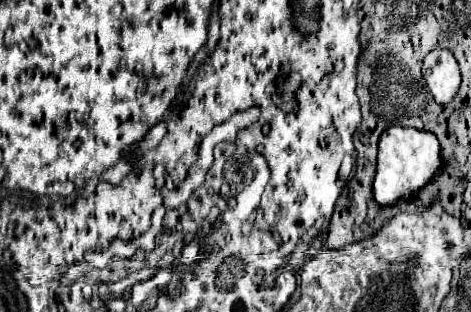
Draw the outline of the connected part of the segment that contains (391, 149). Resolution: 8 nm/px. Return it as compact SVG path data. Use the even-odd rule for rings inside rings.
M391 126L379 140L379 156L377 156L377 174L373 180L375 200L383 208L393 208L399 202L413 204L419 200L425 186L433 184L443 172L443 156L441 144L435 134L419 132L413 128Z

